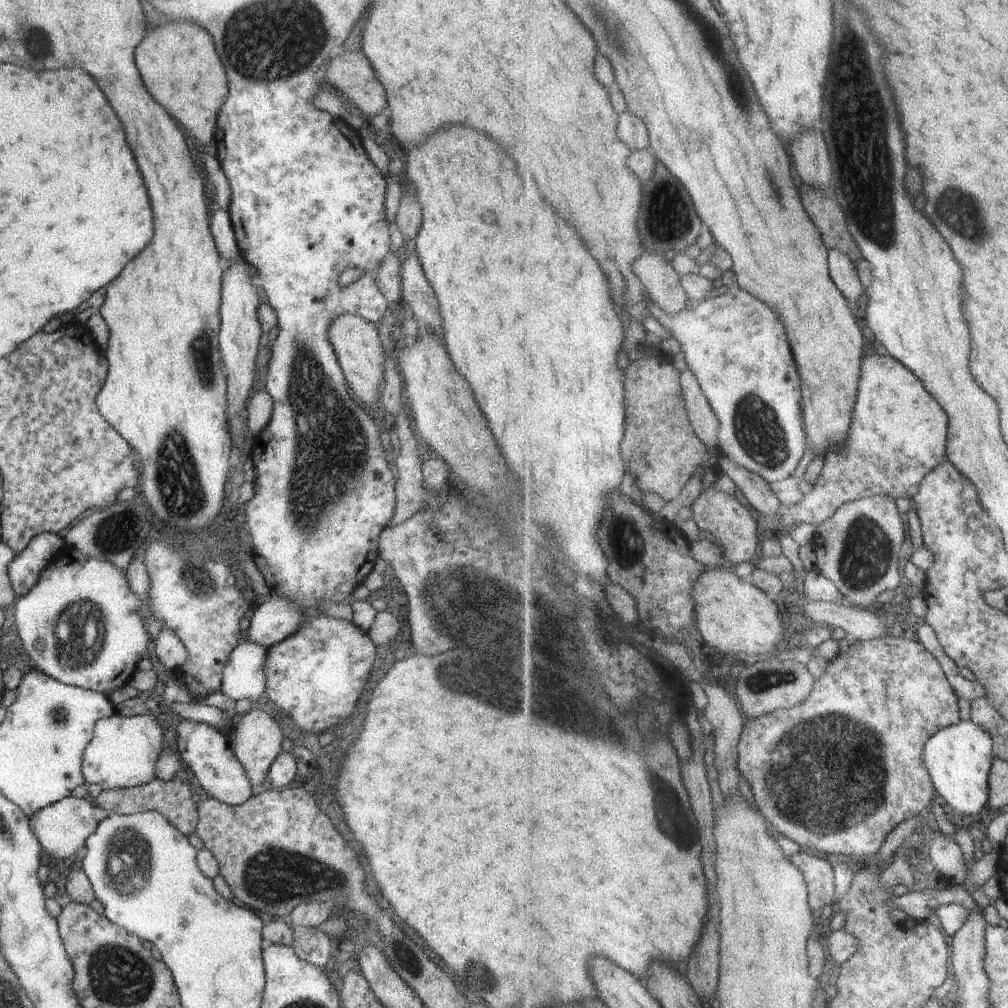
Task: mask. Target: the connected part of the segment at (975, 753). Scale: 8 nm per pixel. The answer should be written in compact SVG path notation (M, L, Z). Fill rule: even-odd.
M963 721L938 732L926 748L928 770L935 787L956 812L978 815L991 804L991 775L995 764L995 741L986 729L973 722Z

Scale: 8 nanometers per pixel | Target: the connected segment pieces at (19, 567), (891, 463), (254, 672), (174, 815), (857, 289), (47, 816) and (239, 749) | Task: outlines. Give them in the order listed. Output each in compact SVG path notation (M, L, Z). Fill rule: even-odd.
M53 533L36 536L28 547L10 562L9 580L13 592L26 596L40 579L40 574L56 559L56 556L68 546L66 542Z
M868 356L864 360L860 400L848 448L838 454L830 452L814 489L801 502L784 508L777 529L786 532L794 524L802 523L818 526L832 519L847 503L875 495L888 494L894 499L906 496L913 501L928 472L946 460L948 428L950 418L946 410L914 372L892 356Z
M243 639L230 654L228 665L223 671L221 692L238 703L243 700L256 701L266 692L267 679L264 673L268 649Z
M177 777L172 781L162 781L155 778L145 786L130 789L102 790L101 794L96 797L96 802L98 807L104 808L104 810L112 810L118 815L132 815L145 811L158 812L176 828L177 832L188 837L196 831L198 823L198 804L192 801L192 796L188 784L182 782L181 777Z
M830 249L830 270L832 270L834 282L850 300L862 298L866 290L854 263L844 252Z
M70 796L44 808L32 819L29 818L32 831L36 834L48 862L57 857L70 857L85 846L85 841L99 826L94 817L94 809L95 806L88 800Z
M250 710L240 718L240 722L230 728L226 738L236 759L245 769L252 786L256 790L262 788L267 780L273 761L282 752L283 734L279 724L262 710Z

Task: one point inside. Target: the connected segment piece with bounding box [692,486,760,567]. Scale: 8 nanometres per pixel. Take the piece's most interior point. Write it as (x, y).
(724, 516)

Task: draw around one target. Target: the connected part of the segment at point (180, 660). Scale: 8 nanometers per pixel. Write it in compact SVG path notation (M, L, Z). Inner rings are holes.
M164 624L161 626L160 633L154 638L156 640L154 648L156 648L158 656L156 664L175 673L181 665L184 665L187 651L184 644L170 628L164 627Z

